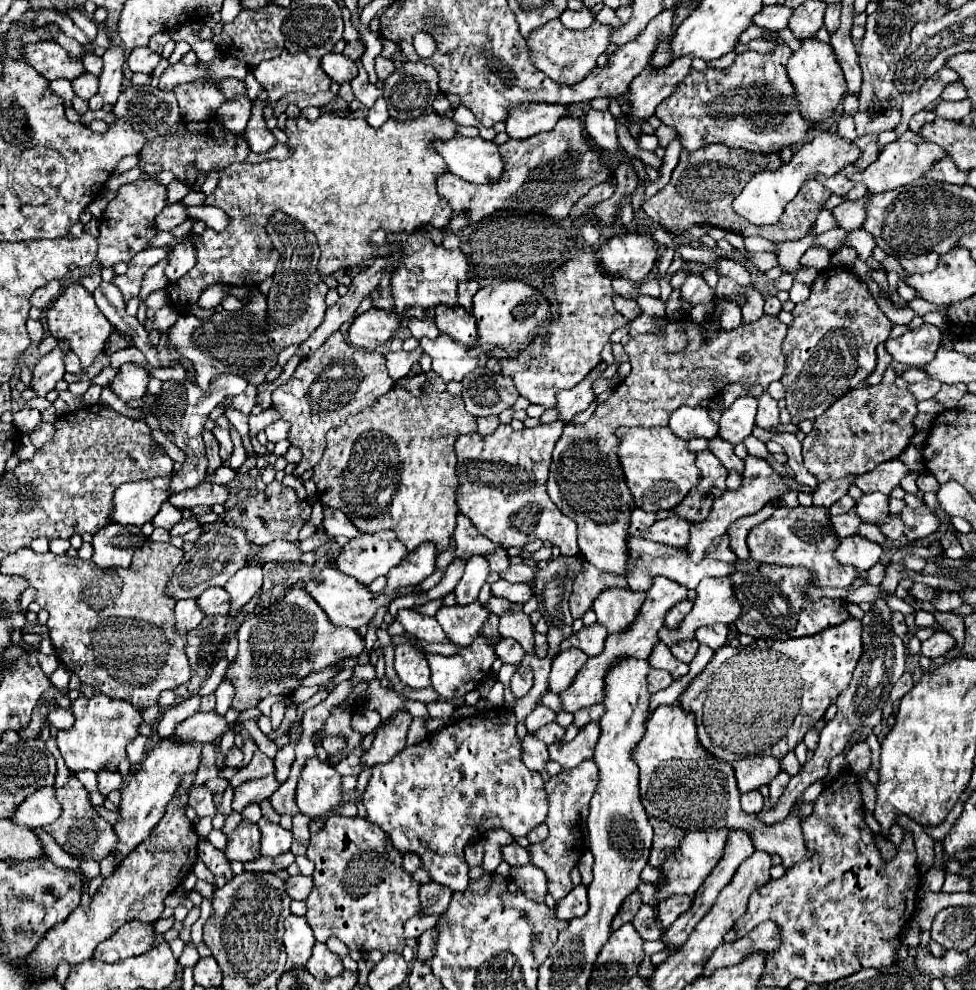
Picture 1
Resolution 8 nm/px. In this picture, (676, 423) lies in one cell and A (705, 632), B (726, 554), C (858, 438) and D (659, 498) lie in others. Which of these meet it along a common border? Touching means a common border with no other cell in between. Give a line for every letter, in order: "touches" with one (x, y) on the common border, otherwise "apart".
A: apart
B: apart
C: apart
D: touches (675, 434)

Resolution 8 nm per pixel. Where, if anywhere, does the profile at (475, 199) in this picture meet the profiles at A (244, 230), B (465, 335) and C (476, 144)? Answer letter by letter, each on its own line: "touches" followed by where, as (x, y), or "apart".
A: touches (440, 195)
B: apart
C: touches (483, 184)

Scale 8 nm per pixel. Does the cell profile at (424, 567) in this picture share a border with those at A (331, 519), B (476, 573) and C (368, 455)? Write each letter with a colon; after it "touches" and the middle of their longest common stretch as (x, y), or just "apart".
A: apart
B: apart
C: touches (425, 542)

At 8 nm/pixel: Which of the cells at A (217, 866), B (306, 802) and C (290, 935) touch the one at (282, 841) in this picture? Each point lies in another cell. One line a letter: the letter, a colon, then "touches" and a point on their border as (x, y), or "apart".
A: apart
B: apart
C: apart

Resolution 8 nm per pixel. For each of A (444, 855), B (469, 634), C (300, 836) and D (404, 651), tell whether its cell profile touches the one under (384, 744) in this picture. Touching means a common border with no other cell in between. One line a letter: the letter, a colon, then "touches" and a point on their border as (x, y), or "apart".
A: touches (390, 759)
B: apart
C: apart
D: apart

